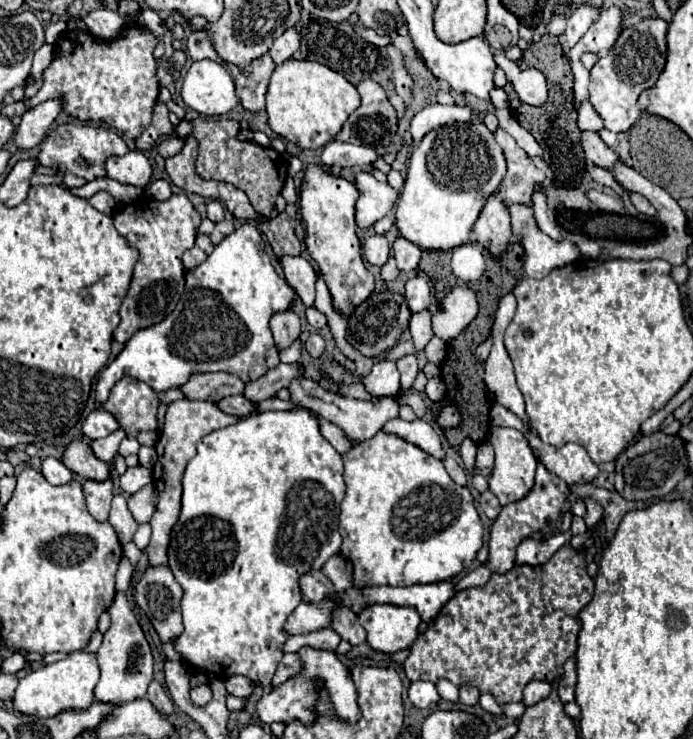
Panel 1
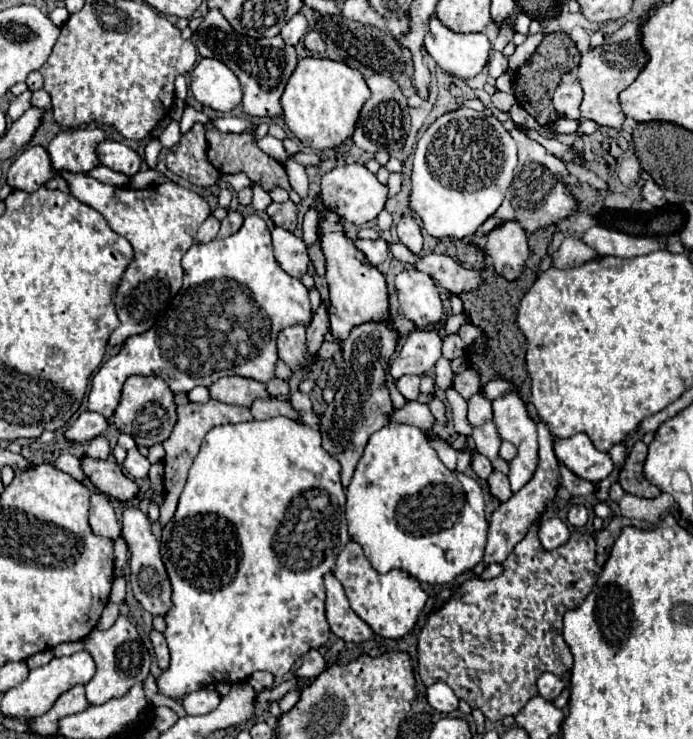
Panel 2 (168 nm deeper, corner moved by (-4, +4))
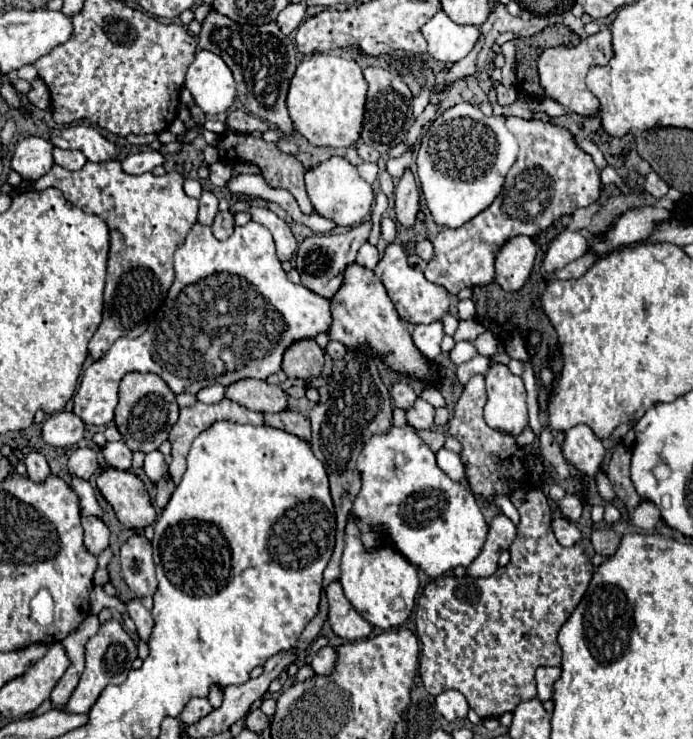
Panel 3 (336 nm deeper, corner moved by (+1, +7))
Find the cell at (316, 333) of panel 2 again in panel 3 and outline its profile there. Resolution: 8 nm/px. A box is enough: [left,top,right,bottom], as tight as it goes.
[295,221,371,299]

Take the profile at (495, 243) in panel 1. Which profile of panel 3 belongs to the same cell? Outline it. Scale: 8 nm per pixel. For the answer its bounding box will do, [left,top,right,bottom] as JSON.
[495,237,535,291]

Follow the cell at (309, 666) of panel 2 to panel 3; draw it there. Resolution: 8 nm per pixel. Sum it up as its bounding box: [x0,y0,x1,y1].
[311,647,337,675]

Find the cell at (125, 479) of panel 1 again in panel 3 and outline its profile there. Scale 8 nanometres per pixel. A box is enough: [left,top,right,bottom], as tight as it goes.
[99,441,133,471]

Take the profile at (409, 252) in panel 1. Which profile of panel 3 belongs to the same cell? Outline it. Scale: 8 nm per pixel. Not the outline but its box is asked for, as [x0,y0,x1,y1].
[395,169,419,227]

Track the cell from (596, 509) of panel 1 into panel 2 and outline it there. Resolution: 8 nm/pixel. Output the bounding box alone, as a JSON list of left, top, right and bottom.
[418,524,600,720]

